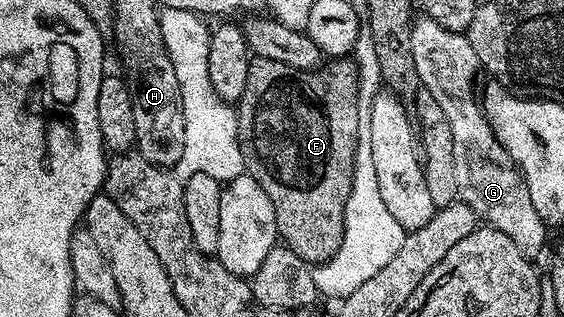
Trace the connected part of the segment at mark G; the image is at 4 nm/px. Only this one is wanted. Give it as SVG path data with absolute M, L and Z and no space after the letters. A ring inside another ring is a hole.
M429 17L413 20L410 40L419 84L436 97L440 109L444 109L444 117L448 117L448 129L452 129L452 161L456 164L458 199L467 203L483 224L508 233L526 256L534 257L546 243L548 227L532 205L522 172L511 163L482 113L476 87L474 91L474 78L478 71L480 75L476 49L472 49L463 32L444 29L444 25Z

